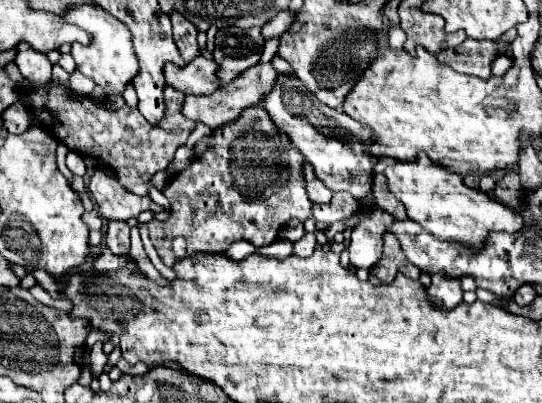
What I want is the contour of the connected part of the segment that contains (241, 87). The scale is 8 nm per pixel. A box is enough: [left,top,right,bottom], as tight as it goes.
[183,63,279,129]

